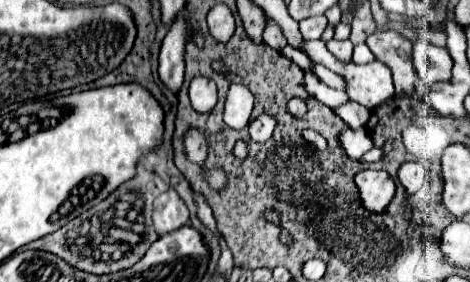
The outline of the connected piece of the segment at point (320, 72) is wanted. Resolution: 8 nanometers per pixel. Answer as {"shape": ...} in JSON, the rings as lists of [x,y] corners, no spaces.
{"shape":[[[315,63],[315,73],[317,73],[317,77],[319,77],[325,85],[329,85],[329,87],[333,87],[333,89],[341,89],[341,91],[347,89],[345,79],[343,79],[341,75],[329,71],[327,67],[323,67],[323,65],[319,65],[319,63]]]}

